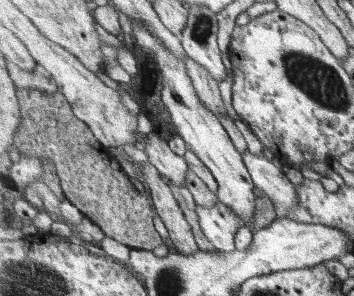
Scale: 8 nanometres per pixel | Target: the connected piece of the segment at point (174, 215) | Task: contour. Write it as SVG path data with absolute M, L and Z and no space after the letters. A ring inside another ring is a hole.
M141 163L141 165L143 165L145 183L149 185L156 211L167 227L173 246L183 255L191 255L199 251L193 229L185 219L185 213L179 207L179 201L175 199L168 180L151 163Z

